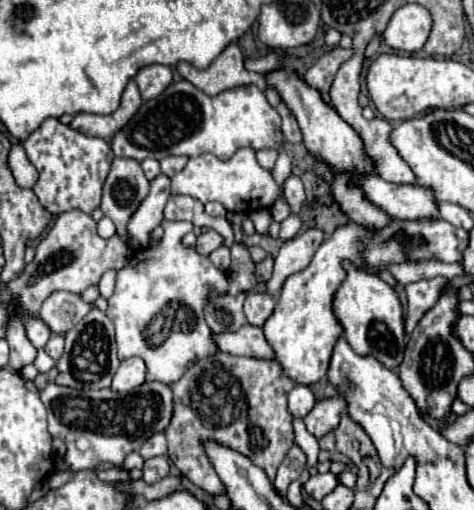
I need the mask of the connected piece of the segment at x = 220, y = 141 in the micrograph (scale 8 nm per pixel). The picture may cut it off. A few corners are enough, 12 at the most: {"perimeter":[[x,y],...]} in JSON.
{"perimeter":[[190,81],[144,101],[110,139],[160,161],[280,149],[280,115],[256,85],[208,97]]}

